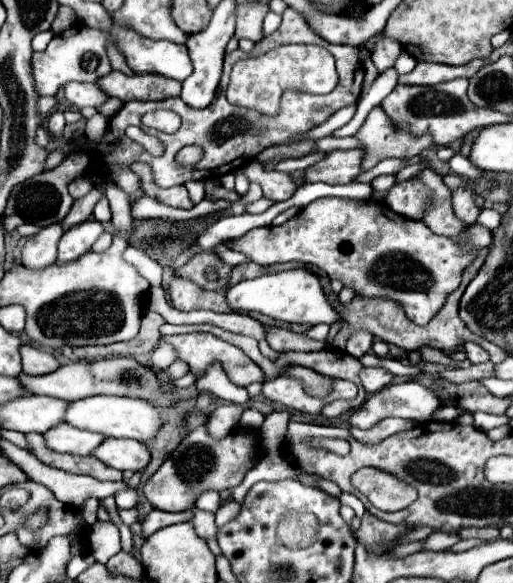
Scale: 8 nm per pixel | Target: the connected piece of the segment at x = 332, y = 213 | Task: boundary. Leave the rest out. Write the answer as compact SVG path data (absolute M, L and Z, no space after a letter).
M318 198L286 224L254 228L234 240L230 248L244 252L252 262L262 266L276 262L314 264L330 278L352 286L356 294L400 302L412 322L426 324L442 308L446 296L460 286L462 270L474 260L478 248L490 246L492 242L492 230L480 224L468 226L464 234L466 246L460 246L448 236L434 234L420 220L398 216L382 202Z

